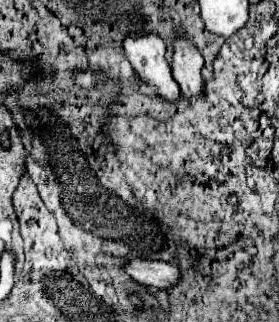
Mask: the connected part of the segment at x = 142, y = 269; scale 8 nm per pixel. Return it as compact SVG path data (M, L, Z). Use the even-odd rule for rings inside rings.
M145 258L125 260L123 270L131 280L143 286L169 288L171 284L175 284L175 280L179 280L177 266L161 260L145 260Z

